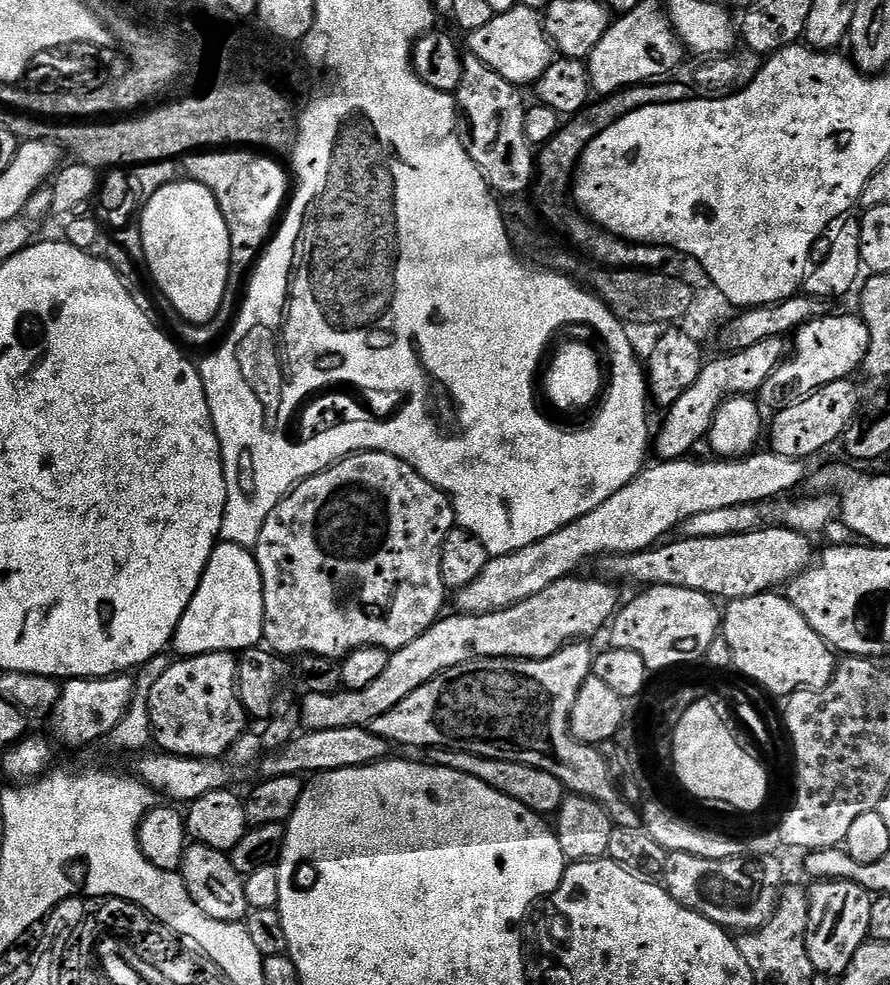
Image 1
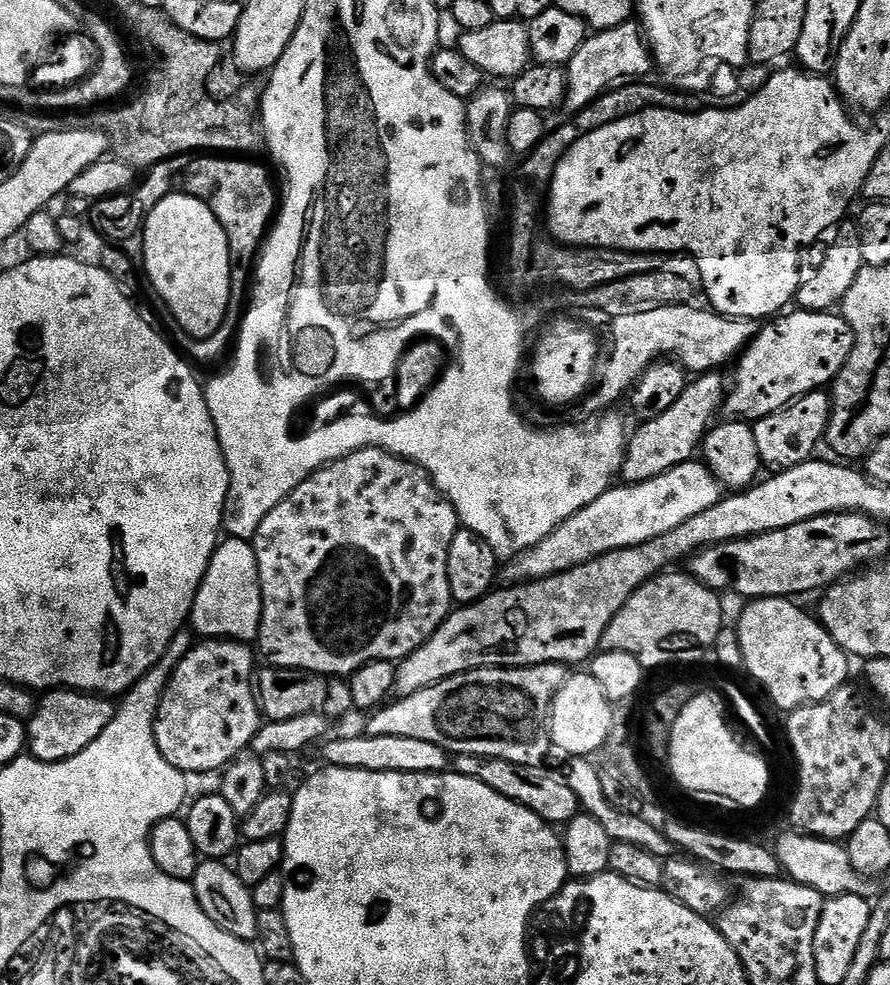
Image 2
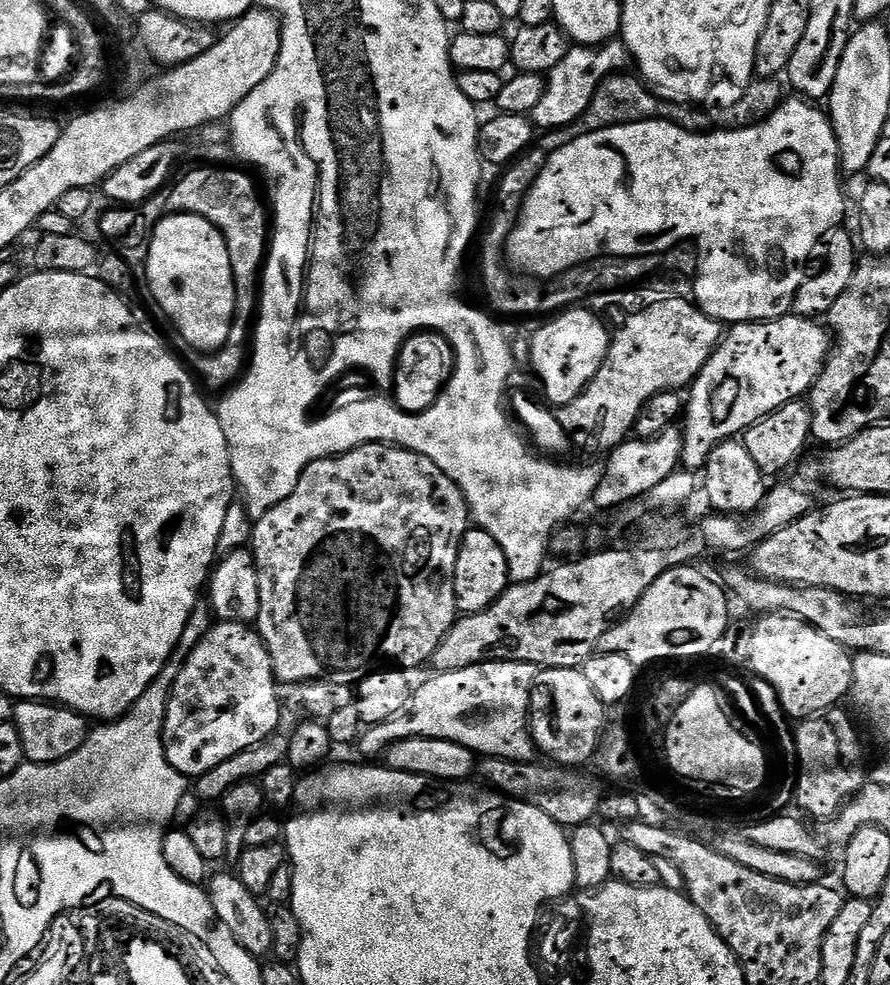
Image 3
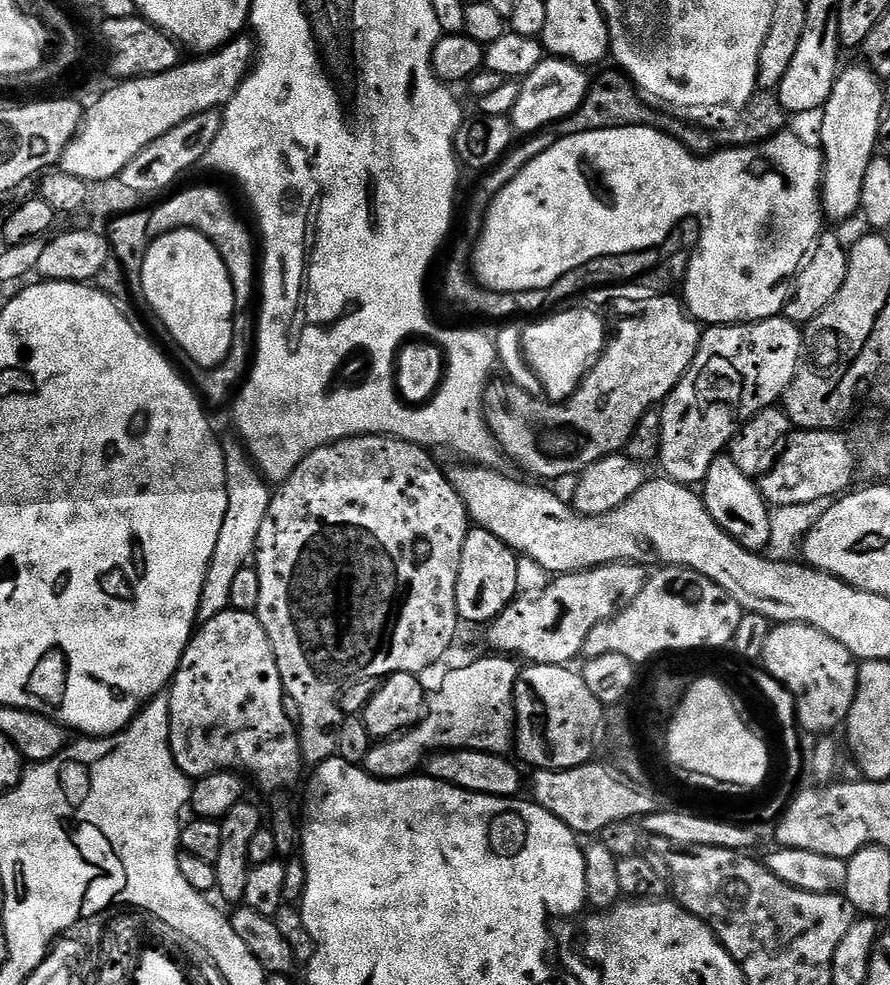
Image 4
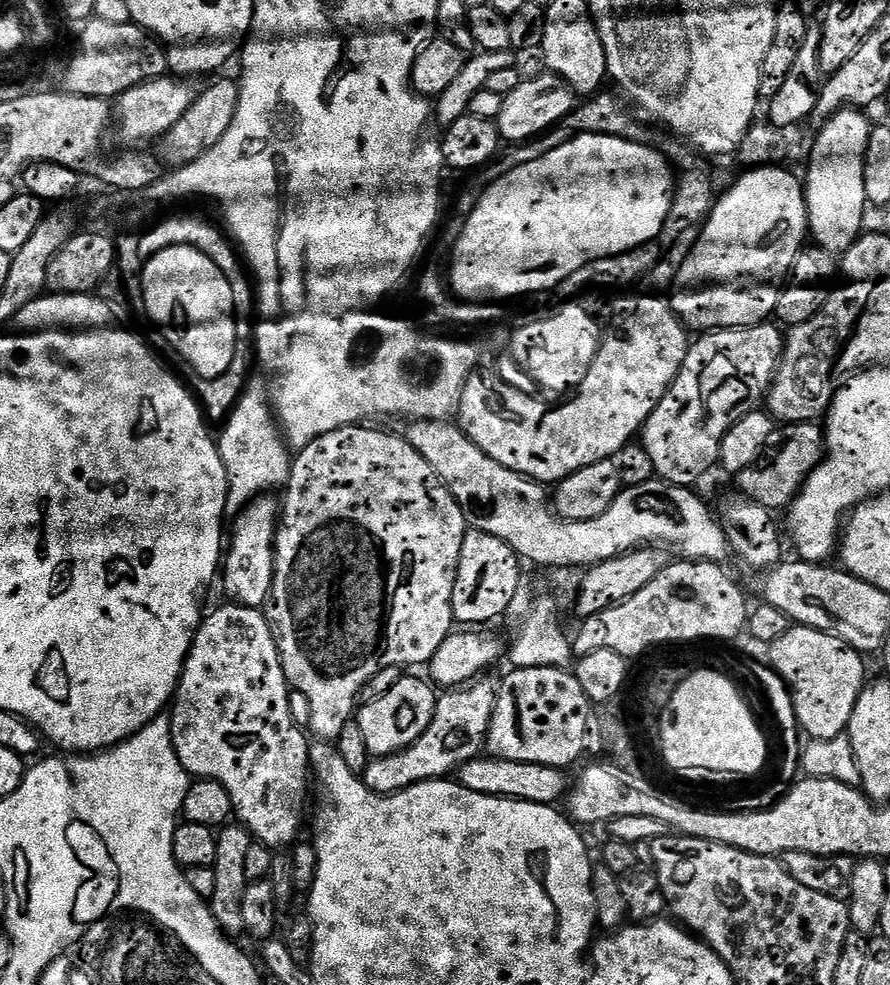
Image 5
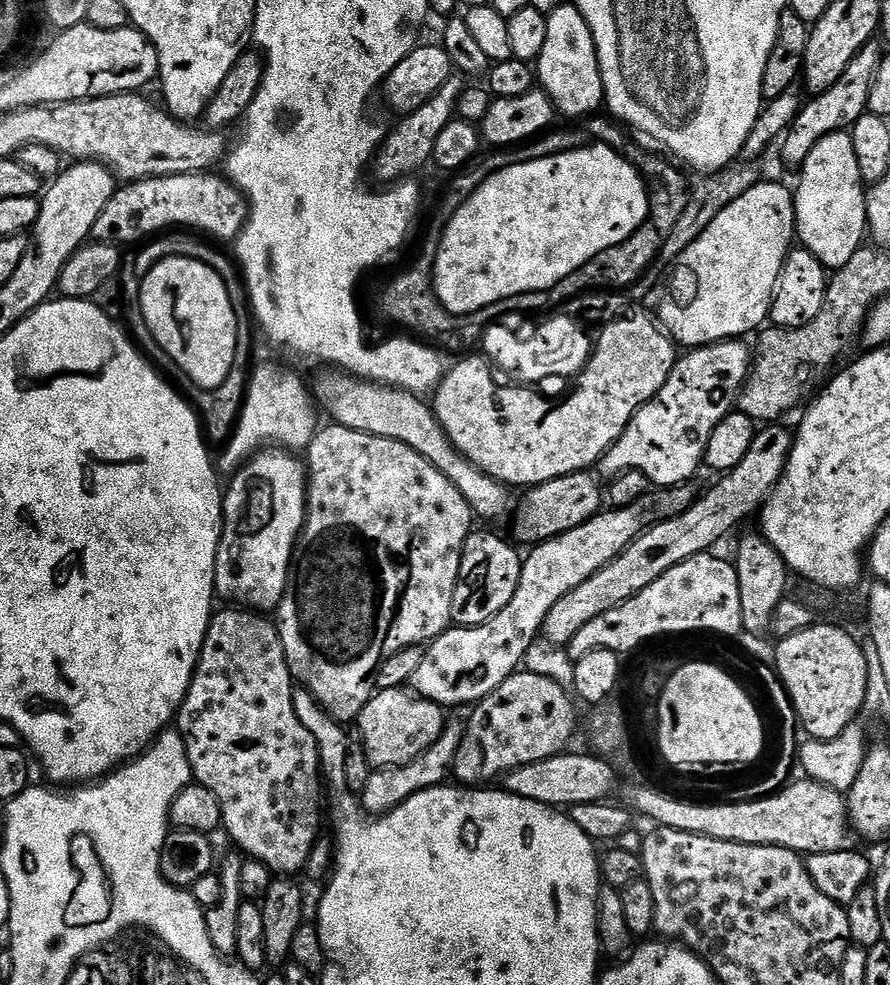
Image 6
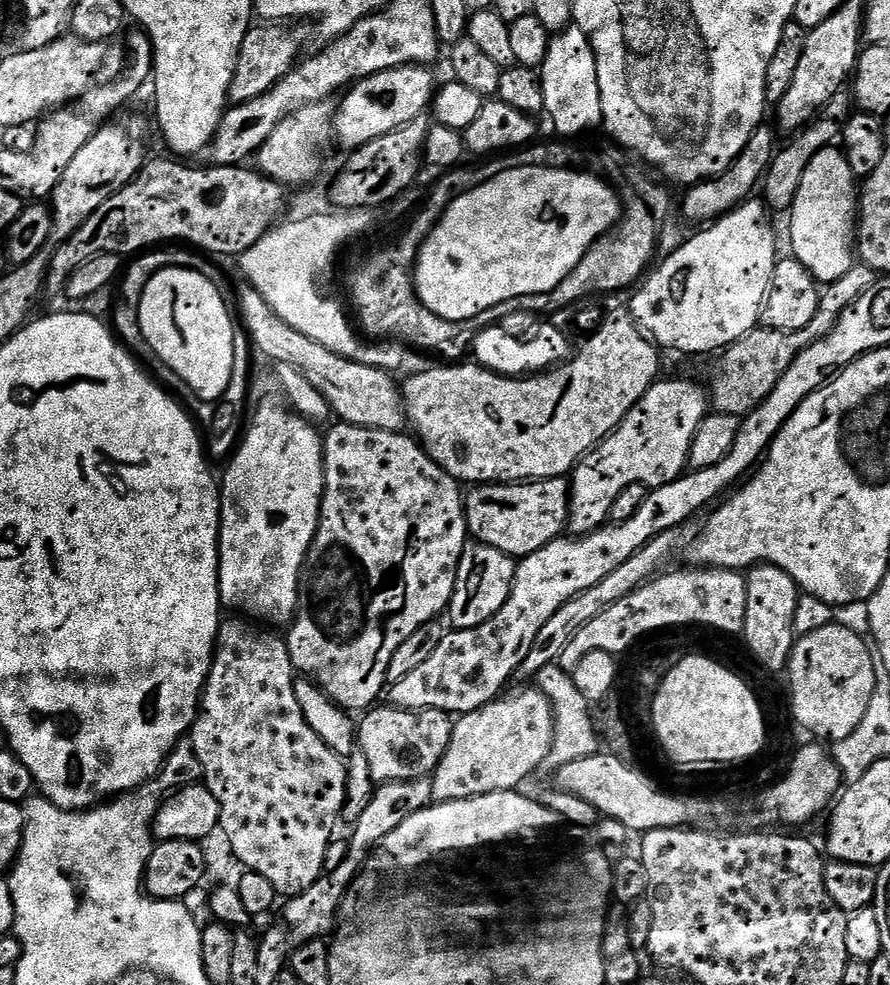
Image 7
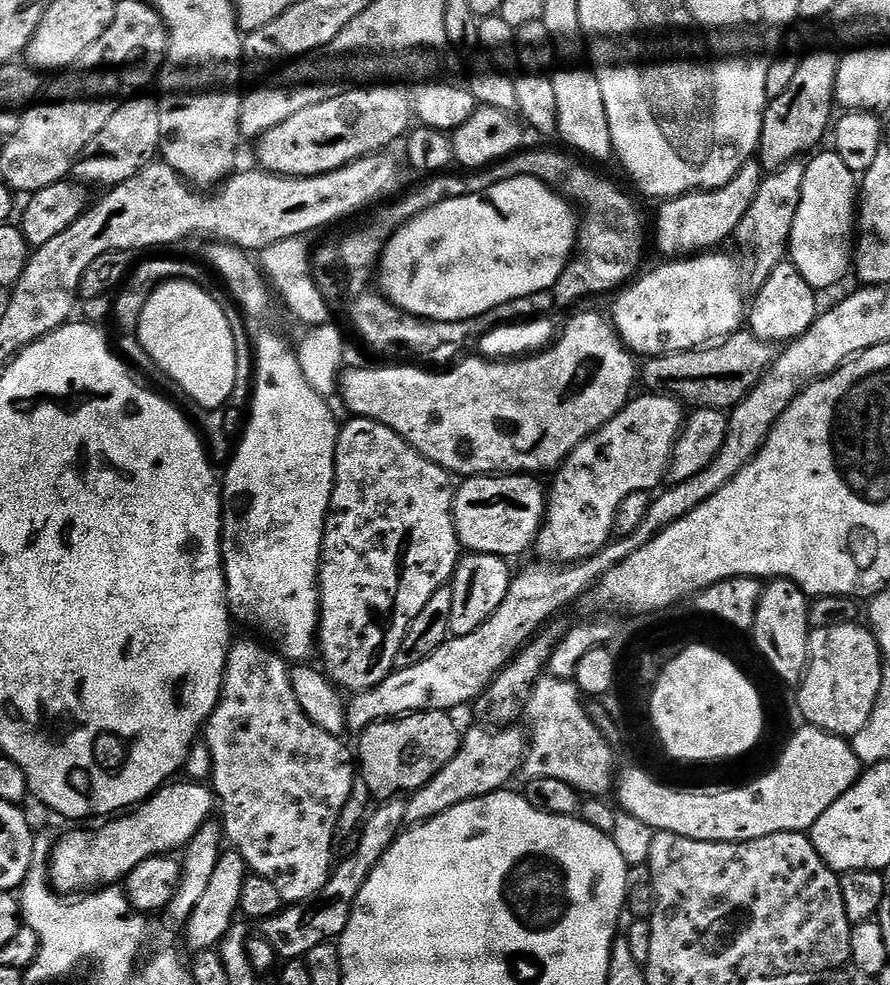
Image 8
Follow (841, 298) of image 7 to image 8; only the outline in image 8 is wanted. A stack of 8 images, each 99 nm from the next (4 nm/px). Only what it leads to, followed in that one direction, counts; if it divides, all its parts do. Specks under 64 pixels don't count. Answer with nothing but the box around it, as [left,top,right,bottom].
[642,330,774,410]

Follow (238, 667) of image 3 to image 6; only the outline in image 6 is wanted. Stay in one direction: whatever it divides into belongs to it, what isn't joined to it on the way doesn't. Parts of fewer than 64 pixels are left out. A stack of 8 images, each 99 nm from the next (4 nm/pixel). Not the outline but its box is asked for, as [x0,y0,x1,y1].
[178,606,322,878]

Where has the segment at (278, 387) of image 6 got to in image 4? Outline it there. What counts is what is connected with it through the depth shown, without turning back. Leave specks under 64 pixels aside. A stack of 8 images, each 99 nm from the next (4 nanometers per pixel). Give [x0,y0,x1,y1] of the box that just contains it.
[196,438,272,624]

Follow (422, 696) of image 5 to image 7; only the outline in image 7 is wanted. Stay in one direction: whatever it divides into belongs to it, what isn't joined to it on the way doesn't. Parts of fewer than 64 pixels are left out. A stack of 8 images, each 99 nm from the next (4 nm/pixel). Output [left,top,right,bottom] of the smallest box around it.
[358,706,453,786]

